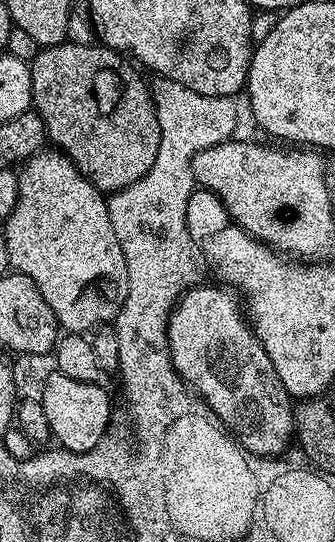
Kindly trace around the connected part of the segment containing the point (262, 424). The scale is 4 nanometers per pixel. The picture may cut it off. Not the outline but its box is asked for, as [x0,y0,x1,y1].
[169,285,295,456]

